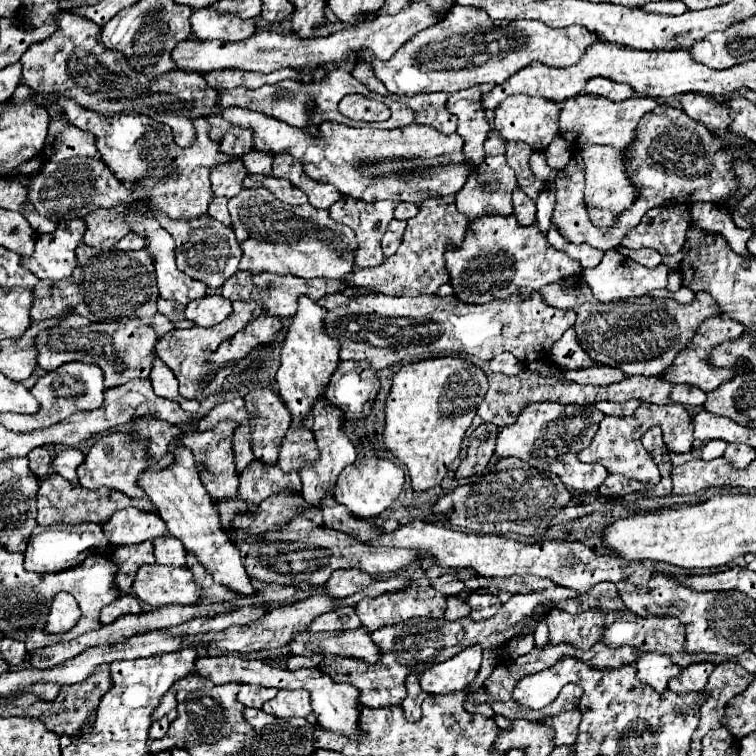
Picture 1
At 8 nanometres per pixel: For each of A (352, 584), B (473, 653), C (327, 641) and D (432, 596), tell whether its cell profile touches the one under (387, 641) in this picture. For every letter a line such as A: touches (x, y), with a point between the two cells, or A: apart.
A: apart
B: touches (452, 656)
C: touches (360, 658)
D: touches (407, 620)

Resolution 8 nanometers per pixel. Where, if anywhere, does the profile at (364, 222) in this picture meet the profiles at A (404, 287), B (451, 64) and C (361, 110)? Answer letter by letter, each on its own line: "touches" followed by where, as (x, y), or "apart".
A: touches (370, 266)
B: apart
C: apart

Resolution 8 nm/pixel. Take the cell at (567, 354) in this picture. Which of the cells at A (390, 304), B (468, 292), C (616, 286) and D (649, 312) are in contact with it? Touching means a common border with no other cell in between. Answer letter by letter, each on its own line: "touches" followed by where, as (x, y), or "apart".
A: touches (557, 340)
B: apart
C: apart
D: touches (581, 346)

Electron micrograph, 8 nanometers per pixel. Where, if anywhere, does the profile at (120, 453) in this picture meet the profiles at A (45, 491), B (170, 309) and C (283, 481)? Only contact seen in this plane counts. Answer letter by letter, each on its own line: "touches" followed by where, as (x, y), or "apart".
A: touches (101, 486)
B: apart
C: apart

